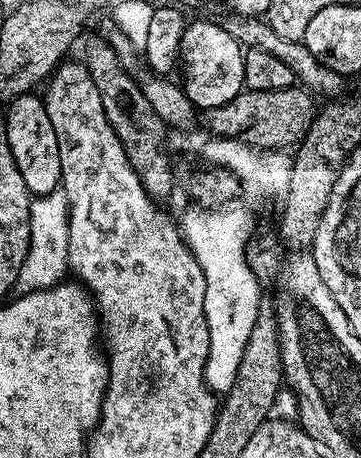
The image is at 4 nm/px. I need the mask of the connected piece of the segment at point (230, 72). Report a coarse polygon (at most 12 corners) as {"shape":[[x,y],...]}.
{"shape":[[190,21],[179,66],[198,111],[235,100],[245,50],[220,21]]}

